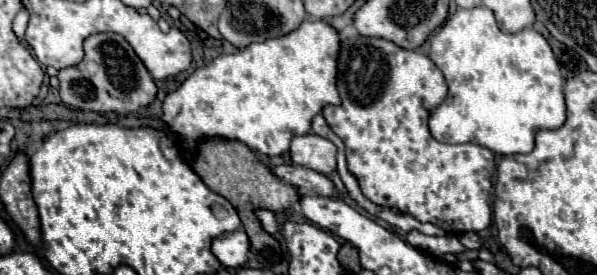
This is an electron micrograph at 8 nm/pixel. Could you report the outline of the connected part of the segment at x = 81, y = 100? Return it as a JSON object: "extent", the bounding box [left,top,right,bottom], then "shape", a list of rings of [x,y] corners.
{"extent":[58,33,156,113],"shape":[[[94,33],[84,41],[84,59],[68,69],[58,71],[60,81],[60,97],[64,105],[84,111],[116,111],[116,113],[130,113],[146,107],[156,97],[156,85],[128,45],[128,41],[116,33]]]}

